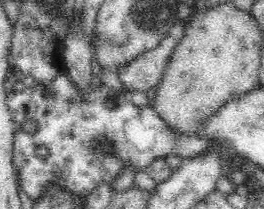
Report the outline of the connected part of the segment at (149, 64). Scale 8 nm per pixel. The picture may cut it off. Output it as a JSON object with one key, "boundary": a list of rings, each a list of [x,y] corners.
{"boundary":[[[178,20],[175,25],[171,25],[166,36],[155,46],[142,53],[139,57],[132,59],[126,66],[118,69],[119,79],[130,91],[143,91],[149,95],[166,68],[169,57],[175,45],[181,41],[188,21],[183,23]]]}

